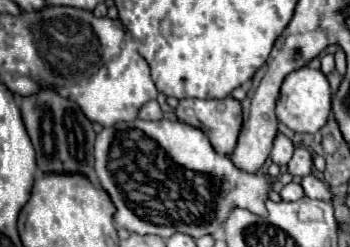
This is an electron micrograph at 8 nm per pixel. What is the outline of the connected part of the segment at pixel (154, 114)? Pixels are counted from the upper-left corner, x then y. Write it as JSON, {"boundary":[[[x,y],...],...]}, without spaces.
{"boundary":[[[151,100],[151,102],[147,102],[147,104],[141,108],[139,118],[143,118],[143,120],[161,120],[161,118],[163,118],[163,112],[161,112],[159,104],[157,104],[155,100]]]}

